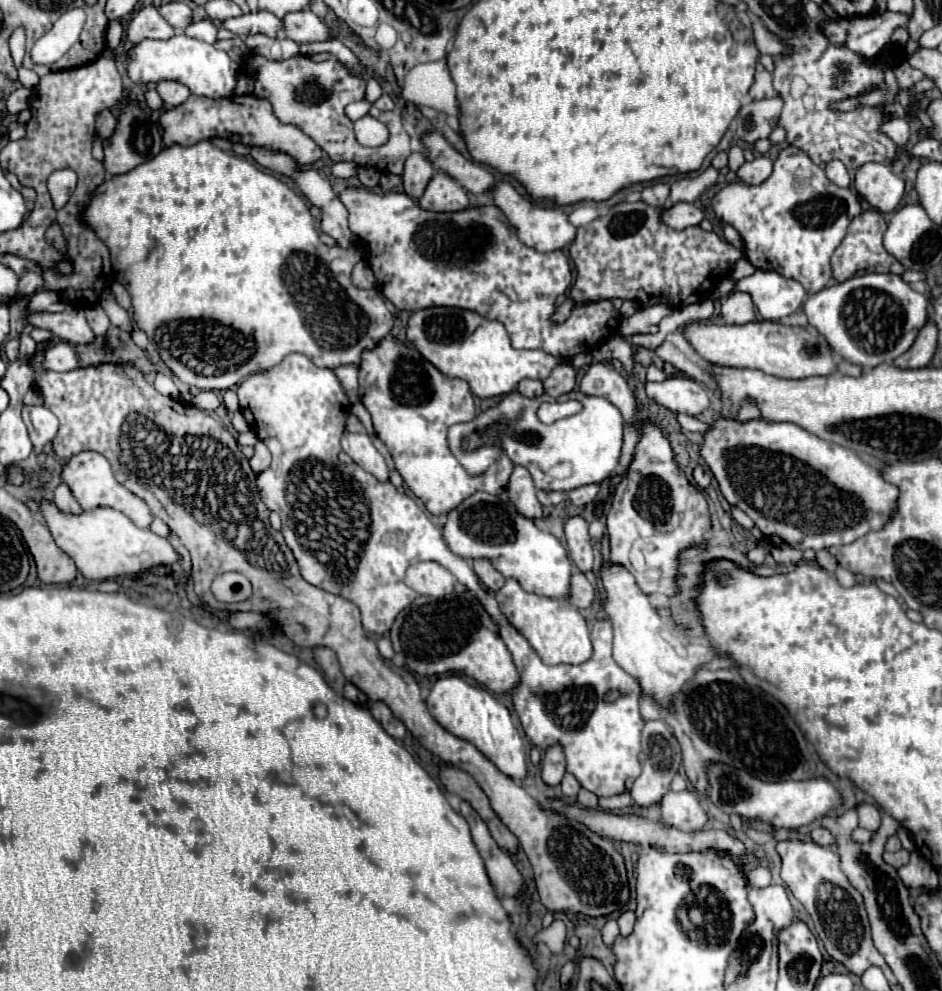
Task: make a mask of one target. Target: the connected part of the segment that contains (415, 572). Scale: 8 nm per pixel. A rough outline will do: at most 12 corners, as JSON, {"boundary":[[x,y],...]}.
{"boundary":[[413,563],[405,585],[419,595],[443,597],[455,577],[439,563]]}

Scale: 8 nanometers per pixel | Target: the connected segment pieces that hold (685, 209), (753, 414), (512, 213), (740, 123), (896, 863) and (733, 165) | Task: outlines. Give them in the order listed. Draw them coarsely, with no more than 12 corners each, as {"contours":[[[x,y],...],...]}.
{"contours":[[[691,203],[661,209],[661,223],[673,229],[699,225],[703,211]],[[747,401],[737,413],[739,421],[759,419],[759,409],[753,401]],[[499,181],[495,205],[537,251],[565,249],[577,227]],[[781,97],[751,101],[735,117],[745,143],[765,139],[781,117]],[[901,849],[897,853],[885,851],[883,861],[891,863],[895,869],[903,867],[905,855],[909,857],[907,849]],[[741,147],[729,149],[729,169],[737,171],[745,159]]]}

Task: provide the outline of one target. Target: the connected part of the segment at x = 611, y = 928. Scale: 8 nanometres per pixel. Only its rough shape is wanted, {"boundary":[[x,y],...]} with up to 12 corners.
{"boundary":[[609,919],[603,927],[603,941],[613,949],[619,935],[615,919]]}

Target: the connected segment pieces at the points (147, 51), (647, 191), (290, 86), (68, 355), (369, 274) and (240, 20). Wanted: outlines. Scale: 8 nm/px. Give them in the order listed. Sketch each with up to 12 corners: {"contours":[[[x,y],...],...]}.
{"contours":[[[175,35],[131,47],[127,75],[173,79],[193,95],[223,99],[237,63],[209,43]],[[667,183],[647,185],[641,201],[651,207],[663,207],[669,197]],[[251,55],[257,97],[333,161],[401,175],[409,133],[371,107],[391,137],[363,147],[345,105],[363,79],[335,59]],[[68,342],[45,347],[41,367],[73,371],[81,365]],[[363,259],[353,267],[353,285],[373,289],[377,279]],[[267,11],[223,21],[245,39],[249,33],[281,37],[283,19]]]}

